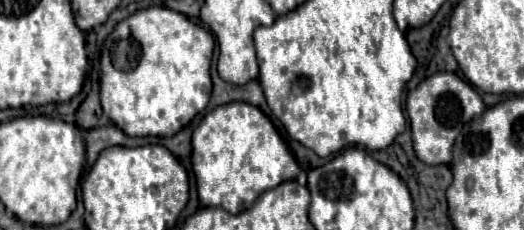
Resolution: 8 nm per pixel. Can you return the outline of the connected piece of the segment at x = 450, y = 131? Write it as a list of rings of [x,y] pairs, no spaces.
[[[442,71],[424,79],[414,91],[408,93],[406,111],[412,125],[412,141],[418,159],[428,165],[440,165],[452,161],[454,139],[470,119],[486,111],[486,105],[468,81],[464,81],[456,73]]]

